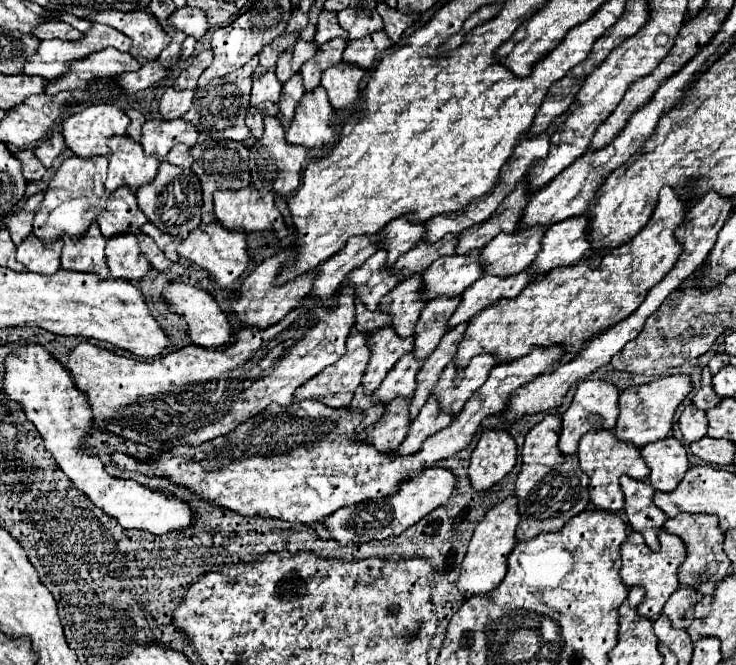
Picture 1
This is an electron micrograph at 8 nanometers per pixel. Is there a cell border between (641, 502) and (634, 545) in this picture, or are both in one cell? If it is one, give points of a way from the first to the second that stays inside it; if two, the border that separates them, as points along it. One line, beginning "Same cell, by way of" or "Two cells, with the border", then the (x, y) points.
Two cells, with the border (629, 529), (638, 531), (644, 537), (645, 543), (649, 546), (649, 549), (651, 549), (651, 551), (656, 551), (660, 549), (661, 532), (663, 530)

